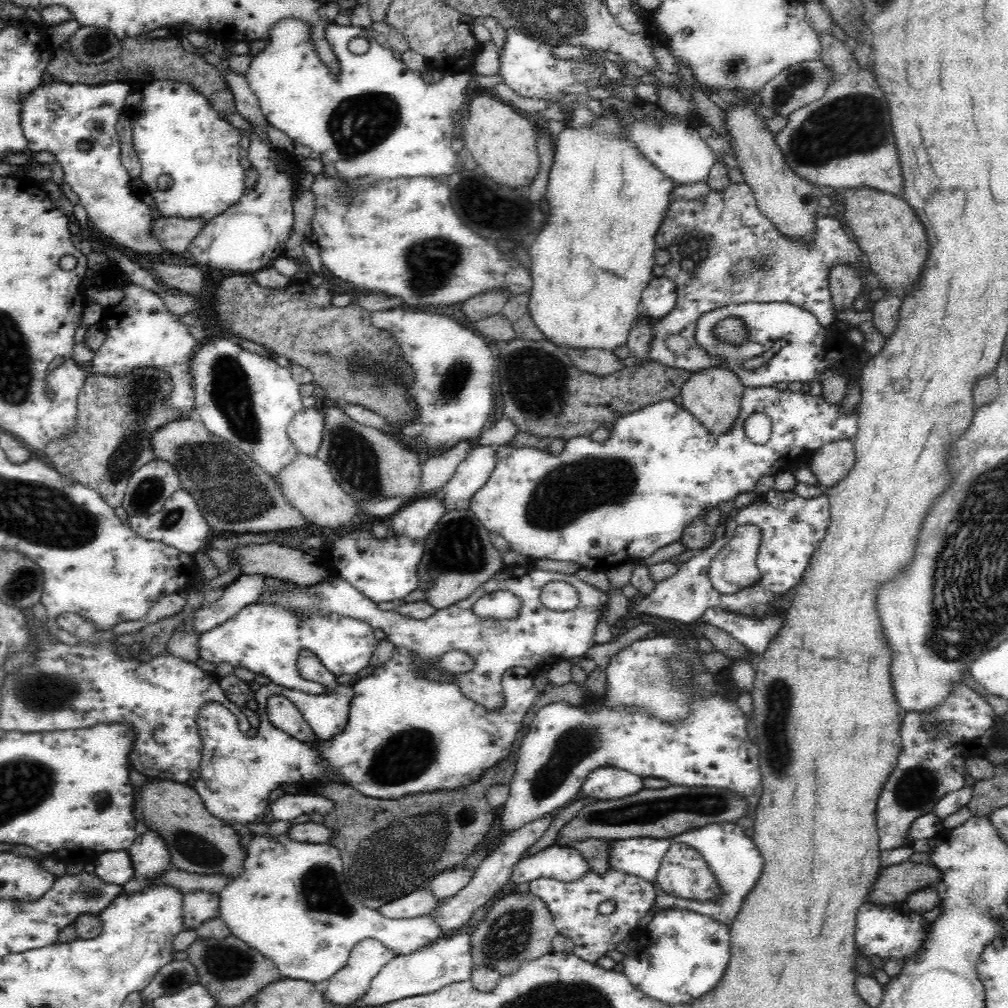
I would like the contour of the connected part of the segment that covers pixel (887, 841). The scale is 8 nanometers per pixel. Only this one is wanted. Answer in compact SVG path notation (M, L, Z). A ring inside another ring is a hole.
M957 683L951 688L943 704L932 711L908 712L901 721L901 748L897 766L884 783L875 804L876 828L880 852L893 848L911 846L907 840L908 828L922 813L932 813L936 803L948 793L960 790L965 775L958 773L952 765L956 757L963 759L983 757L995 732L997 715L971 688ZM924 722L944 722L946 732L935 737L928 735Z

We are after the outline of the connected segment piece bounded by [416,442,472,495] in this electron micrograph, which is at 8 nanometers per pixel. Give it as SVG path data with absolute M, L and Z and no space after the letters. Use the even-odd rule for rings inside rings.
M459 442L450 451L430 457L421 466L421 480L416 495L441 489L454 474L458 464L471 451L470 442Z

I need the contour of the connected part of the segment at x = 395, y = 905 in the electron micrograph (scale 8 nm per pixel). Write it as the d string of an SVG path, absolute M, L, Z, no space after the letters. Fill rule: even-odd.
M428 889L416 890L403 897L384 904L378 912L392 920L416 918L432 911L437 906L437 898Z

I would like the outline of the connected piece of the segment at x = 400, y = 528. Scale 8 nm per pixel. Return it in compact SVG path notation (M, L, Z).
M418 499L401 507L390 520L390 531L408 536L410 540L424 540L442 516L444 516L442 499Z

